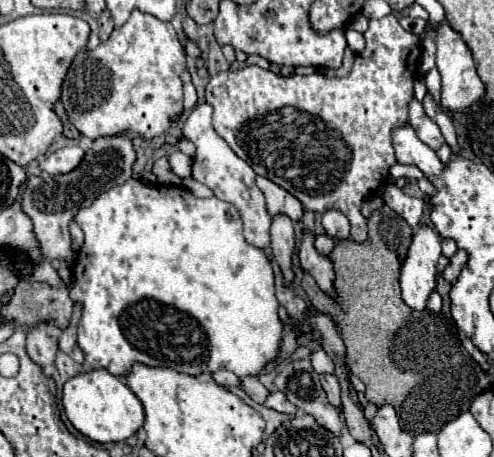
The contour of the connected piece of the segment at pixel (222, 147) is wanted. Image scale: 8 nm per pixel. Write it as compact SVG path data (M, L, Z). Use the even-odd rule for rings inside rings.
M198 104L186 118L184 122L184 138L194 142L196 146L196 158L194 158L194 166L192 166L192 178L206 184L208 188L214 190L216 198L230 202L236 206L236 210L240 212L240 218L244 222L244 238L258 246L258 248L266 248L270 244L270 222L272 216L266 210L266 202L264 202L264 194L258 190L258 186L254 184L254 170L250 168L248 162L244 162L242 158L238 158L232 148L216 134L216 130L212 128L212 106L210 104Z

